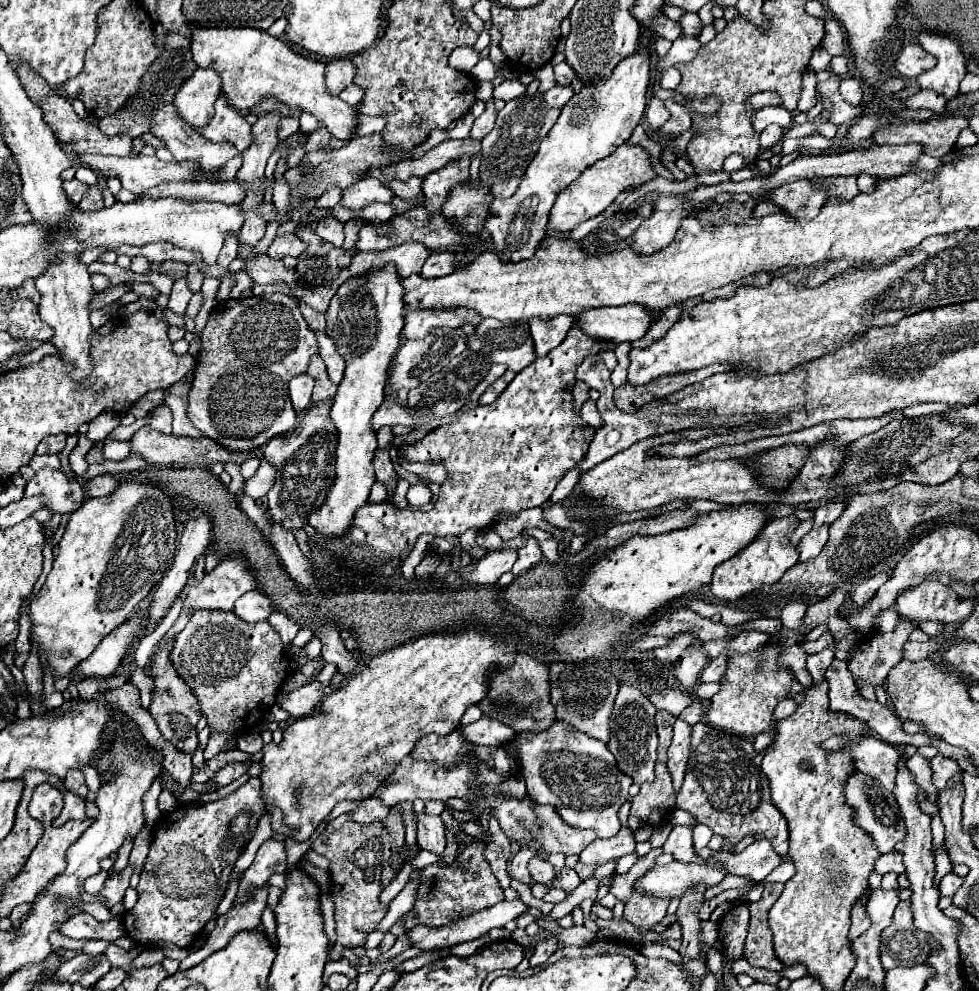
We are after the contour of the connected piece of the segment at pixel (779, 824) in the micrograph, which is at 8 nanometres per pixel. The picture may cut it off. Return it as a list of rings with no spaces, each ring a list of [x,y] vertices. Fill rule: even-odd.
[[[698,722],[692,726],[692,754],[686,768],[686,778],[682,784],[682,790],[676,794],[676,808],[682,808],[690,812],[700,824],[706,824],[714,830],[714,834],[724,836],[722,850],[732,850],[744,836],[756,836],[758,840],[766,838],[770,840],[776,854],[786,856],[788,854],[788,826],[782,818],[780,810],[772,806],[768,798],[768,782],[766,774],[760,768],[764,752],[756,752],[750,738],[740,738],[734,734],[728,734],[724,730],[712,728],[704,722]]]

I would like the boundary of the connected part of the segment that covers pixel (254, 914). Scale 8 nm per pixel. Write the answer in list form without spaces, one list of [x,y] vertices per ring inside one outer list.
[[[254,890],[254,898],[244,904],[234,904],[224,916],[216,918],[216,926],[210,932],[206,944],[200,950],[194,950],[188,954],[186,960],[180,962],[180,970],[188,970],[196,964],[200,964],[210,954],[222,950],[228,944],[228,938],[232,938],[240,930],[254,930],[260,924],[260,914],[266,906],[268,890]]]

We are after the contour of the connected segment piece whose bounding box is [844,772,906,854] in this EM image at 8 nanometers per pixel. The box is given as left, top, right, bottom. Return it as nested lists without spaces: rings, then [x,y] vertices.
[[[860,772],[850,774],[848,782],[844,786],[844,798],[846,798],[846,804],[854,808],[856,826],[860,826],[866,834],[872,836],[880,854],[892,852],[894,846],[906,836],[906,830],[904,830],[906,826],[902,822],[902,814],[898,810],[898,804],[894,802],[894,796],[890,792],[886,792],[886,788],[880,786],[878,780],[870,778],[868,774],[860,774]]]

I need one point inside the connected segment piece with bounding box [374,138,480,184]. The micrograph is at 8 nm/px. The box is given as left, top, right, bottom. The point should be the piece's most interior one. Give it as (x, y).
(449, 151)

